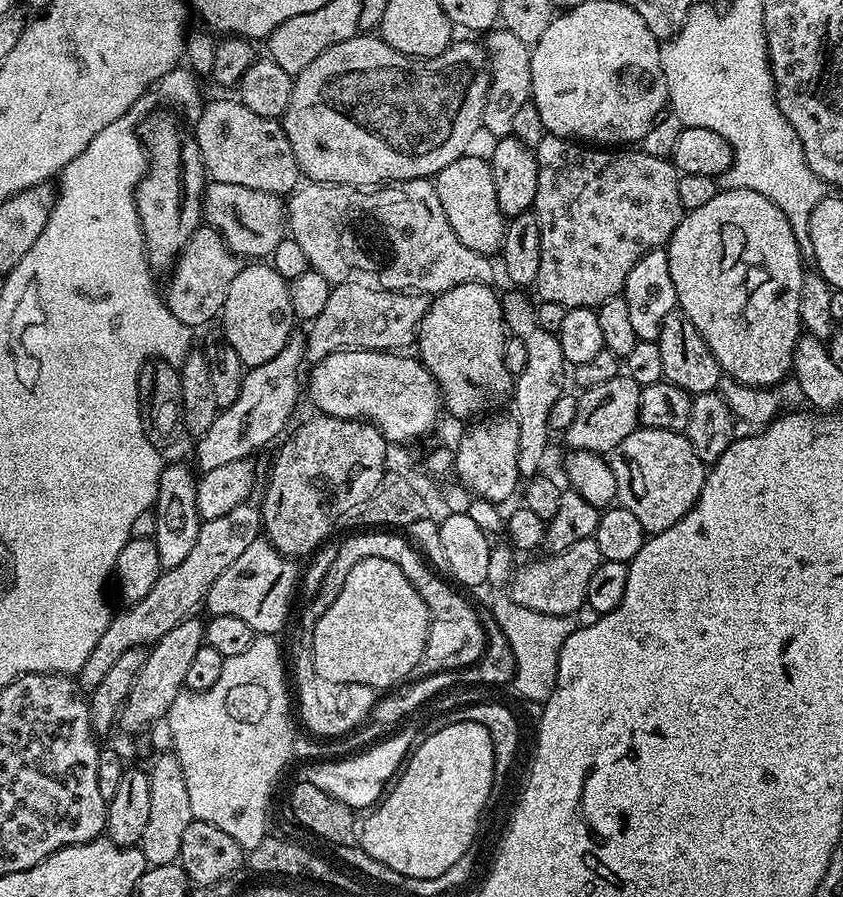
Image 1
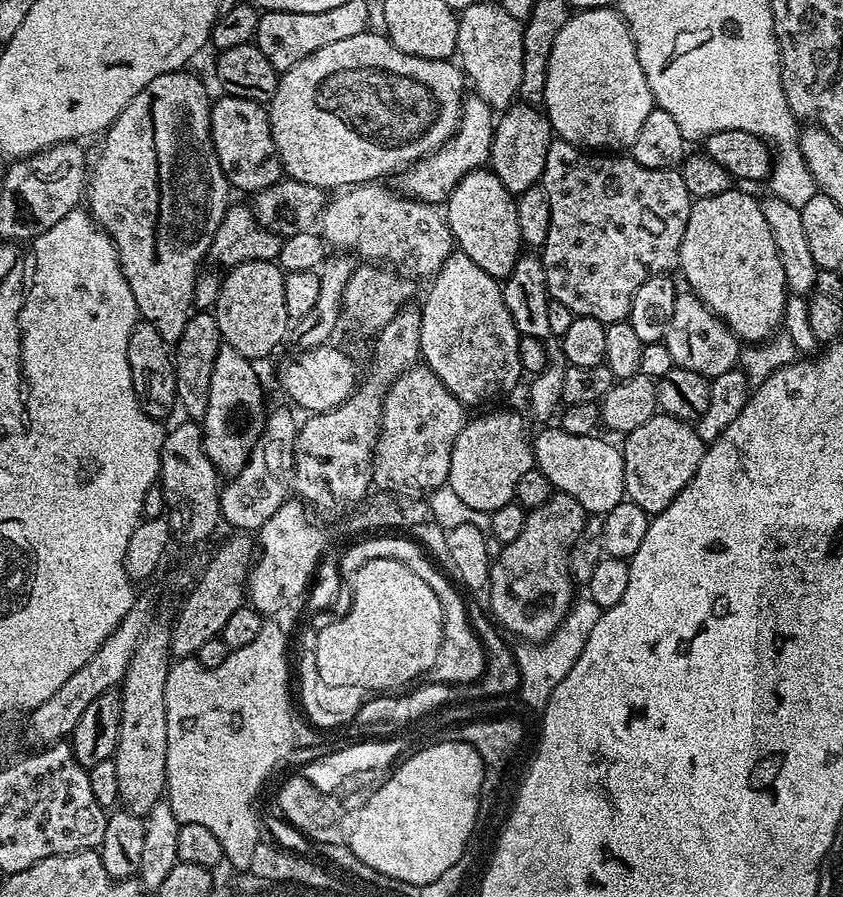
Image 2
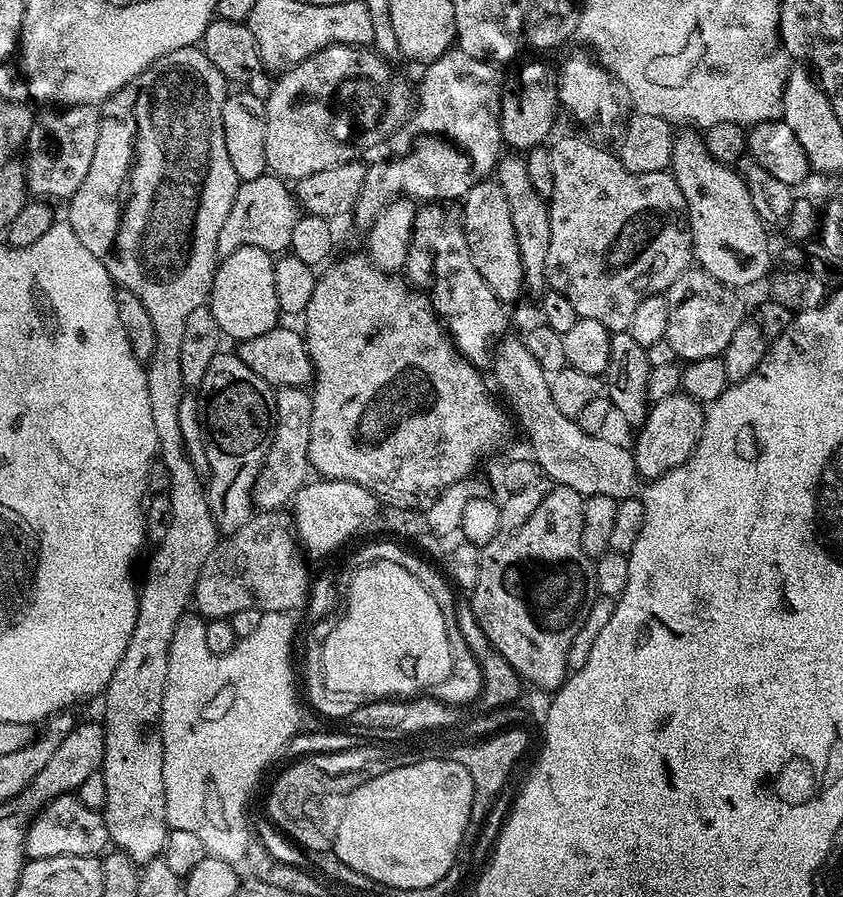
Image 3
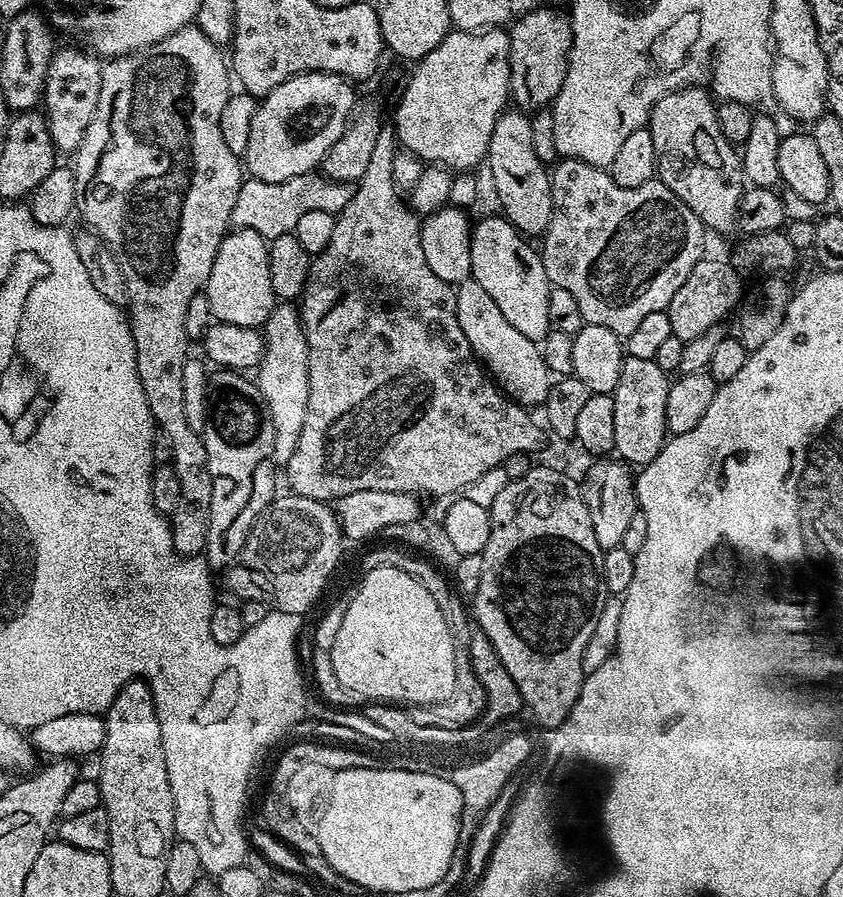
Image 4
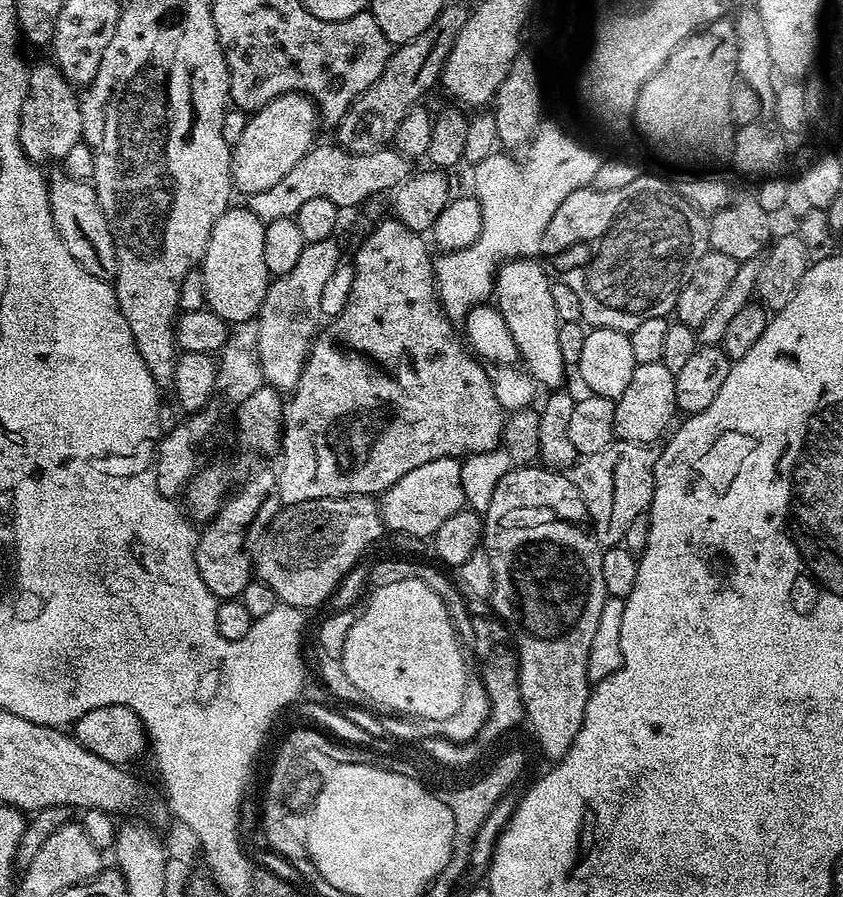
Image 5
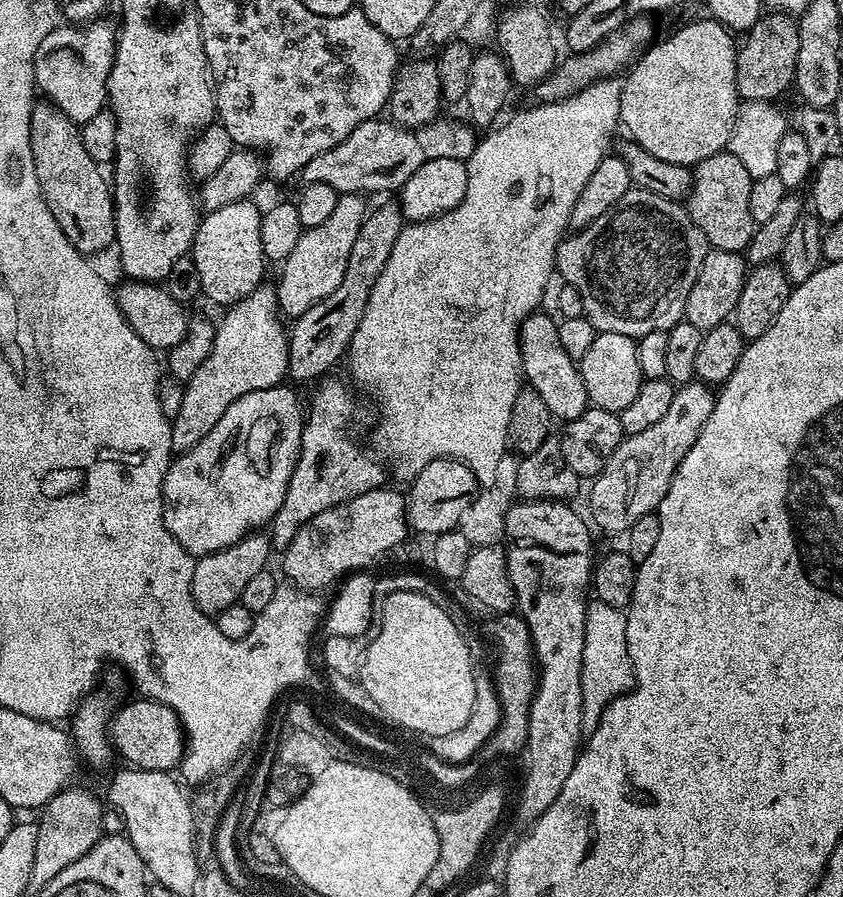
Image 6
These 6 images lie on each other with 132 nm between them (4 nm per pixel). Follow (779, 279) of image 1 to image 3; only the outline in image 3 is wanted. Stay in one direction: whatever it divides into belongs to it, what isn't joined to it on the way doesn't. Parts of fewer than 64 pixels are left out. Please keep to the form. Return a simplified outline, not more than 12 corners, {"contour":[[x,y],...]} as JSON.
{"contour":[[695,131],[670,171],[695,263],[728,288],[756,284],[774,256],[745,177]]}

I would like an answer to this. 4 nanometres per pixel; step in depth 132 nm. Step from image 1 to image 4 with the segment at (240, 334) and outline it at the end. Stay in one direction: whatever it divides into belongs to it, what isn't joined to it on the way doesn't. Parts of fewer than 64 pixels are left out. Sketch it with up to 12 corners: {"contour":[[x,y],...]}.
{"contour":[[237,228],[206,289],[213,321],[263,329],[278,303],[269,241]]}

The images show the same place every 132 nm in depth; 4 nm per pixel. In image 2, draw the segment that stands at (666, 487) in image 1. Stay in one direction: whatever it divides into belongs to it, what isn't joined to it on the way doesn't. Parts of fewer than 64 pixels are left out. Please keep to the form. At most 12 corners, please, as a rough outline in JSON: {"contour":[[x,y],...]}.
{"contour":[[651,416],[623,440],[624,495],[666,510],[702,462],[689,421]]}

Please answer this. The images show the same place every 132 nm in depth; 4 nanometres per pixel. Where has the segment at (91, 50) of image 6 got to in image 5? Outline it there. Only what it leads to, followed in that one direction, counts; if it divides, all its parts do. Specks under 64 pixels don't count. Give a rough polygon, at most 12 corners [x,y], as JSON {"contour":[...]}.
{"contour":[[55,63],[28,73],[20,145],[64,158],[82,140],[81,97]]}

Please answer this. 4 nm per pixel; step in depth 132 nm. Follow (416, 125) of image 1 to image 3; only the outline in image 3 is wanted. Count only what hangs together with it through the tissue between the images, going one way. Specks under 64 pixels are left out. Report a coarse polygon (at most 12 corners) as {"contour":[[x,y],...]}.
{"contour":[[335,44],[267,93],[266,162],[288,182],[355,161],[413,89]]}

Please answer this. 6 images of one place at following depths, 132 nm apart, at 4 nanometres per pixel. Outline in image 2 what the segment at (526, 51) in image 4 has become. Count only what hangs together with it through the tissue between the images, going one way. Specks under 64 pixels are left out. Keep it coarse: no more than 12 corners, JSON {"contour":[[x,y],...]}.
{"contour":[[523,102],[499,113],[491,171],[513,194],[543,181],[551,123]]}

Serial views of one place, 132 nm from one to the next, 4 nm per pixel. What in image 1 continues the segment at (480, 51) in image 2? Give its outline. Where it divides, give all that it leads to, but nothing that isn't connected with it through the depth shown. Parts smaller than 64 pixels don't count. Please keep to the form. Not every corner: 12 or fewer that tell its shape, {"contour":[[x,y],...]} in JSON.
{"contour":[[504,27],[483,37],[492,81],[483,131],[512,135],[532,95],[531,56]]}

